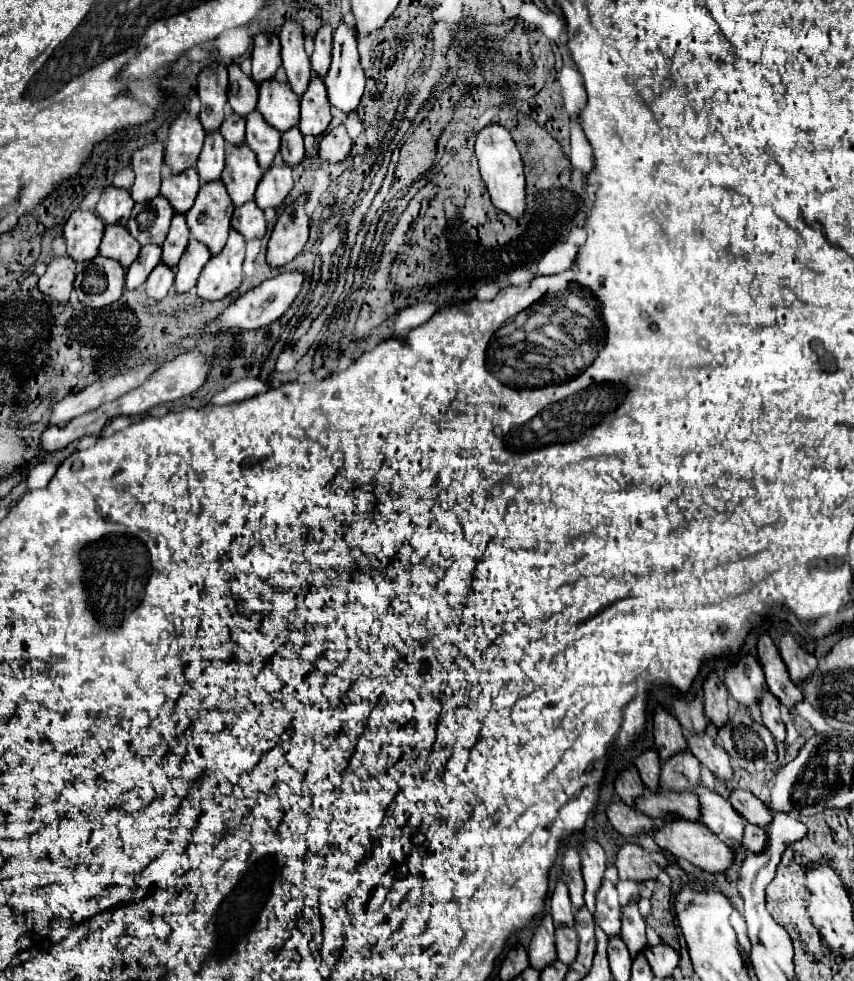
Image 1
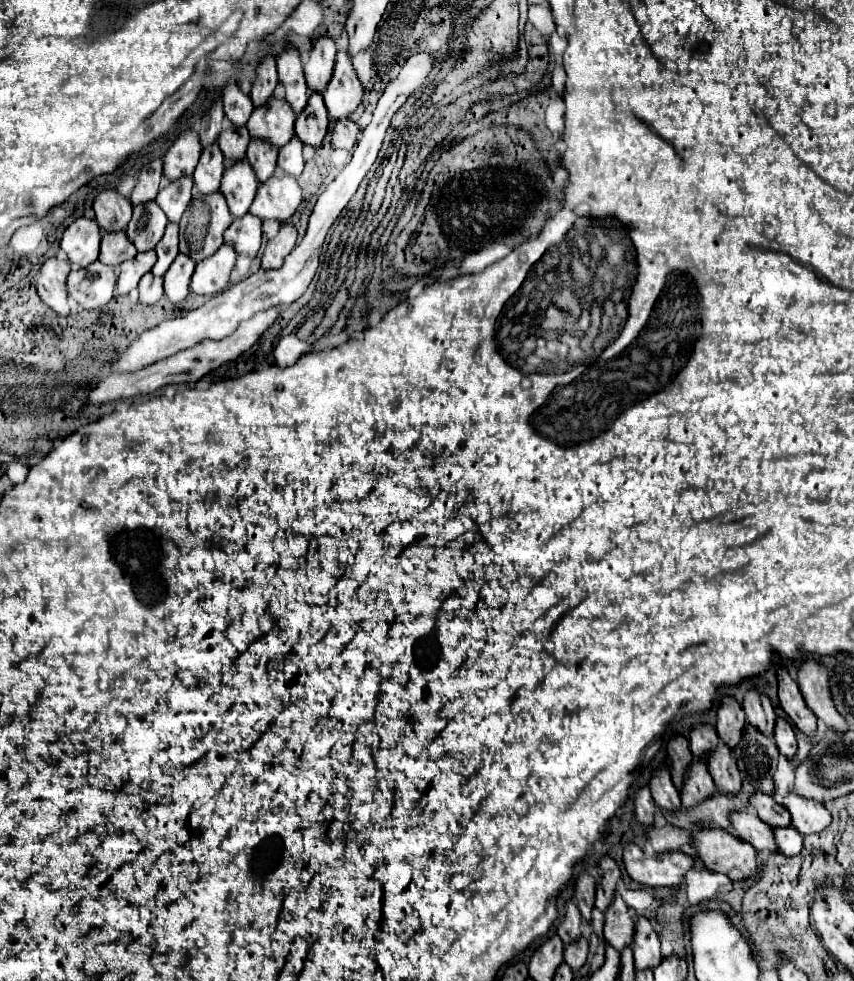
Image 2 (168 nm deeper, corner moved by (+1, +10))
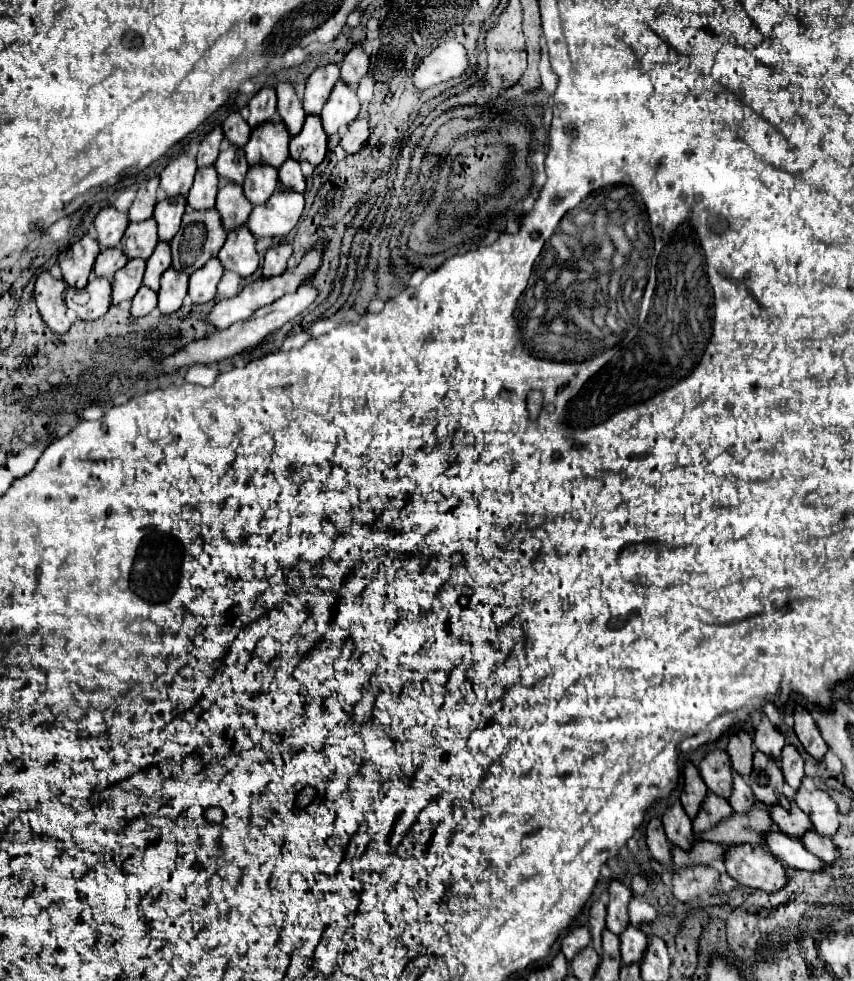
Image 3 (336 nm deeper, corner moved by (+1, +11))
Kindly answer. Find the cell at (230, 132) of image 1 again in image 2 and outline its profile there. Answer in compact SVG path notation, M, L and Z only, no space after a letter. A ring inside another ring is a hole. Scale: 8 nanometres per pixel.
M229 127L229 129L221 131L217 141L219 141L219 147L221 147L223 155L231 161L237 161L237 159L245 157L249 131L245 127Z

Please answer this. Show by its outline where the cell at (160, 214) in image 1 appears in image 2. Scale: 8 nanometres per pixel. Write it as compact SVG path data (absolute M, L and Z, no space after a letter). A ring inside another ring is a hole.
M155 201L133 205L133 219L129 221L125 233L137 247L137 251L153 249L165 233L167 215Z

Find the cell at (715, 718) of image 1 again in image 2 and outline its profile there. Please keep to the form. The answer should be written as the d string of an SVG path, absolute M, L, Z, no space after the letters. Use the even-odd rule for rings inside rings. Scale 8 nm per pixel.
M725 695L717 707L717 735L719 739L729 745L735 747L739 743L739 733L743 731L745 725L745 711L739 705L739 701L735 701L733 697Z

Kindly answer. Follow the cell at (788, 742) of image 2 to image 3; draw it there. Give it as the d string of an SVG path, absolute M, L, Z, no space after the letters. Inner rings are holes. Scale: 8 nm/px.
M785 746L783 748L783 756L781 756L781 770L785 776L785 782L797 790L801 786L803 780L803 758L799 756L799 752L793 746Z

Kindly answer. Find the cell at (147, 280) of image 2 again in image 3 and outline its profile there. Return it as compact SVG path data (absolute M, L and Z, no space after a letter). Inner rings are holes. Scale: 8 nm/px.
M139 288L137 294L133 296L133 302L131 302L131 316L133 318L143 318L147 316L149 312L153 312L157 306L157 294L151 292L149 288Z

